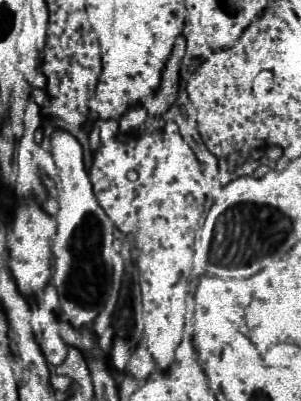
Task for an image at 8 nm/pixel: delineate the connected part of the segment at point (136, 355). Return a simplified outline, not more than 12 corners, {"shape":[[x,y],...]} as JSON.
{"shape":[[135,344],[129,370],[139,380],[155,372],[155,362],[145,346]]}

